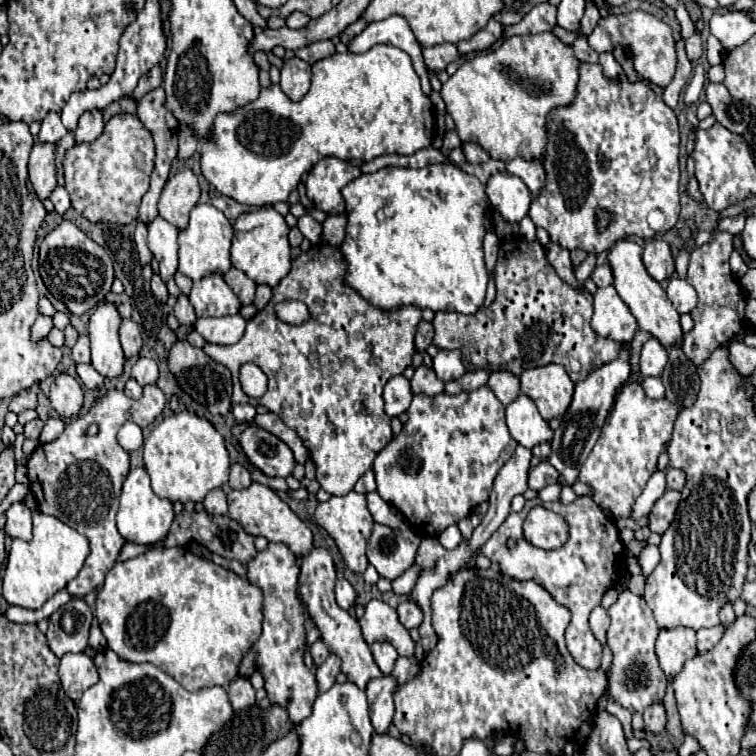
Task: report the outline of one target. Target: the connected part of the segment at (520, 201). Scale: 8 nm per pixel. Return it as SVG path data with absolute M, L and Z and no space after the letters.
M493 174L487 180L487 196L491 206L507 220L519 222L531 204L531 192L519 176L513 174Z

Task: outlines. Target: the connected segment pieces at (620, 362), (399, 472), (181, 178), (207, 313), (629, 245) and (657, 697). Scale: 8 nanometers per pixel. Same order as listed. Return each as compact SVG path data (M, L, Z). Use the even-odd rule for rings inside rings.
M621 344L621 356L617 360L603 364L601 368L591 372L589 378L575 384L573 402L567 408L565 416L561 418L561 426L555 430L555 436L551 440L551 456L549 456L549 462L563 474L567 484L573 484L577 480L579 468L587 460L591 448L595 446L595 442L601 434L601 426L605 424L605 420L609 416L609 410L615 402L615 394L619 392L619 388L625 384L625 380L631 374L629 352L631 352L631 346Z
M489 386L455 396L445 392L437 396L415 394L407 416L409 418L403 424L401 434L393 436L387 448L383 448L375 458L373 472L377 480L377 492L387 504L397 508L407 518L419 536L437 538L447 526L457 524L461 518L469 516L475 506L489 498L495 476L517 448L517 442L509 436L505 424L505 406L497 400Z
M191 168L177 170L165 184L159 198L159 216L177 228L185 228L191 208L199 202L201 186Z
M205 276L195 280L189 300L197 318L221 318L239 312L239 298L221 276Z
M619 240L611 252L609 252L609 264L613 268L613 286L617 288L619 296L623 298L623 302L629 306L631 314L635 316L637 324L641 330L649 332L653 338L657 338L661 342L661 346L665 350L669 348L681 348L681 340L683 340L683 328L681 328L681 322L679 322L679 312L673 308L673 304L669 304L669 298L665 294L665 290L659 286L659 282L655 282L643 262L641 262L641 252L643 248L635 242L625 242L625 240Z
M621 592L619 600L607 612L611 616L611 626L607 630L607 644L613 652L609 696L629 712L641 714L647 706L663 702L665 696L667 678L659 668L655 656L655 640L659 634L659 626L645 600L631 592Z

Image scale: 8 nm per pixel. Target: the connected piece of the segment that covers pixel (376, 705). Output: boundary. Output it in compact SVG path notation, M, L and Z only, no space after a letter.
M391 676L369 680L367 684L365 694L369 700L369 714L375 734L389 734L389 726L393 722L393 690L395 680Z

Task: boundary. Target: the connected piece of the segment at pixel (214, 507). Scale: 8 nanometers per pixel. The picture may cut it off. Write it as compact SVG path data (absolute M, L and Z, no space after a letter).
M213 488L205 500L203 506L209 514L227 514L227 494L223 488Z

